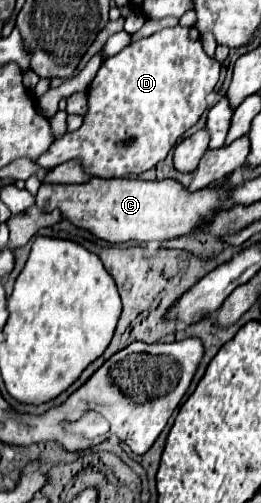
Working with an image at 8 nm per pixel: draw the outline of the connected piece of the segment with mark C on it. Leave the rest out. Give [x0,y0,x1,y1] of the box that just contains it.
[37,178,229,244]

